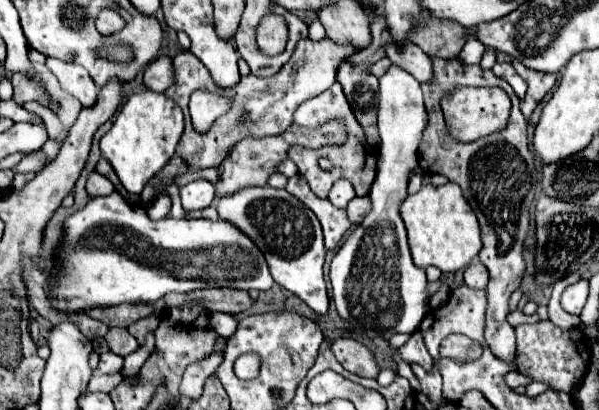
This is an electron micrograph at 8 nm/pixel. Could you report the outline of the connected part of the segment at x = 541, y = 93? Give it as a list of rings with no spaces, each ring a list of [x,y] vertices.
[[[497,53],[497,61],[499,61],[499,63],[501,63],[501,61],[511,61],[511,65],[517,69],[517,73],[527,81],[529,89],[527,89],[527,95],[525,95],[525,99],[523,99],[523,103],[521,103],[521,113],[529,119],[531,113],[533,113],[533,109],[537,107],[537,103],[539,103],[539,101],[551,91],[551,87],[555,85],[557,75],[553,75],[553,73],[539,73],[539,71],[533,71],[533,69],[529,69],[529,67],[523,67],[517,59],[507,57],[505,53]]]

